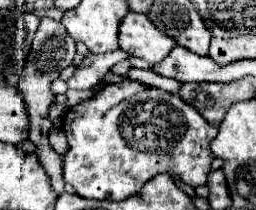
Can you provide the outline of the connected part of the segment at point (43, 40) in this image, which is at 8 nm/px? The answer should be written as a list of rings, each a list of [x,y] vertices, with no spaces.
[[[41,18],[41,24],[39,24],[39,30],[35,32],[35,38],[33,38],[33,48],[31,48],[31,54],[27,58],[27,64],[25,64],[25,70],[23,70],[23,78],[21,78],[21,86],[19,90],[23,92],[23,98],[25,98],[25,104],[27,104],[27,112],[29,112],[29,140],[35,144],[35,154],[39,156],[49,180],[51,180],[51,186],[57,194],[63,194],[63,176],[61,176],[61,156],[49,146],[49,140],[47,140],[47,132],[51,128],[51,122],[47,118],[47,110],[49,106],[53,104],[55,100],[55,94],[49,90],[49,82],[59,78],[59,70],[67,68],[75,56],[77,48],[75,48],[75,40],[69,36],[69,32],[65,32],[65,26],[59,22],[59,20],[53,20],[53,18]]]

